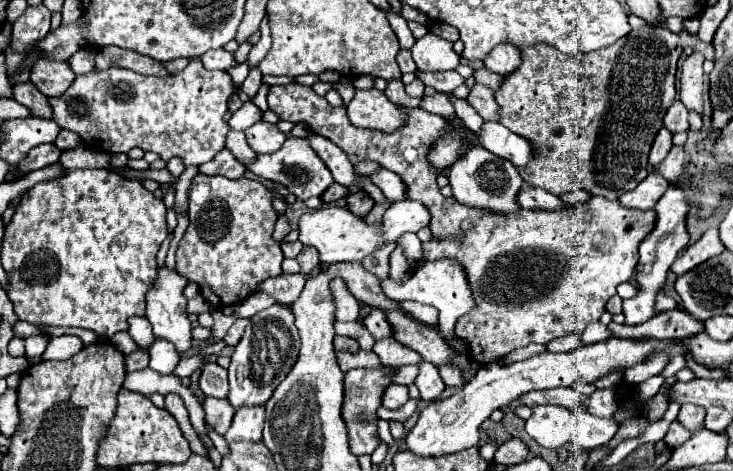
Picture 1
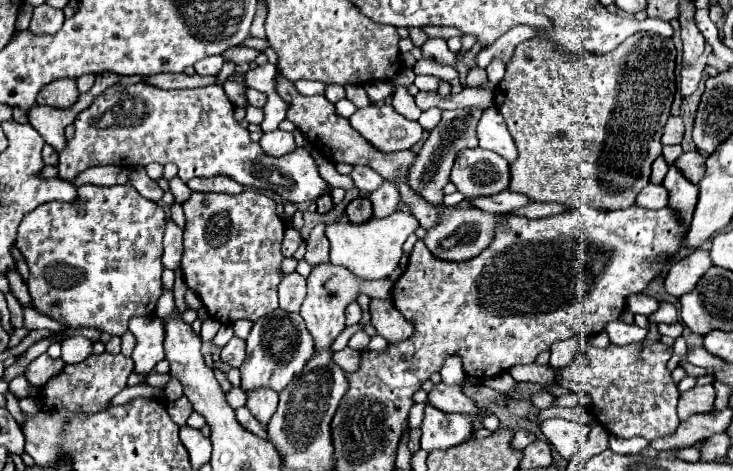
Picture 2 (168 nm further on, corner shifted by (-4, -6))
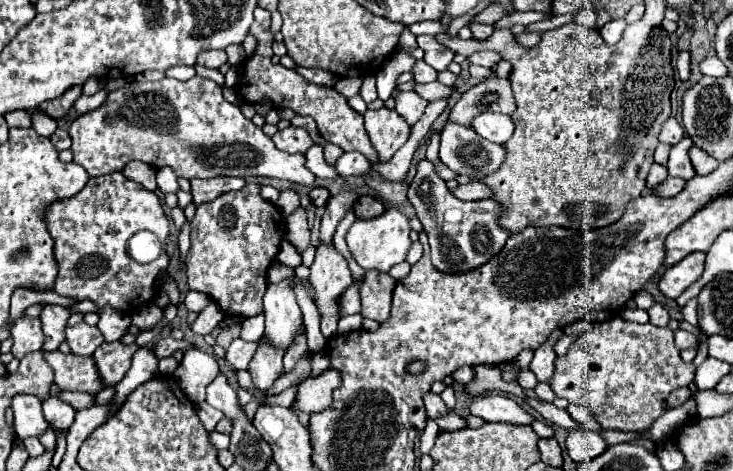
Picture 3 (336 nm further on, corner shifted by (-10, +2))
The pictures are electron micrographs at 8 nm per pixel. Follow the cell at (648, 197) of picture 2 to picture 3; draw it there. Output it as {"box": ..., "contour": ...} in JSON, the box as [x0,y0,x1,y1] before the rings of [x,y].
{"box":[654,176,684,196],"contour":[[[668,176],[660,186],[658,186],[658,192],[654,192],[656,196],[676,196],[684,190],[684,180],[682,178],[672,178]]]}

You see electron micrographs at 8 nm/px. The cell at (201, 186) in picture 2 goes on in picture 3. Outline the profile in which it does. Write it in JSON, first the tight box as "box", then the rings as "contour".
{"box":[190,176,246,206],"contour":[[[220,176],[220,178],[214,178],[214,180],[190,180],[192,184],[192,202],[196,206],[204,204],[204,202],[210,202],[214,198],[218,198],[222,192],[236,192],[236,190],[242,190],[246,186],[246,180],[244,178],[226,178],[226,176]]]}

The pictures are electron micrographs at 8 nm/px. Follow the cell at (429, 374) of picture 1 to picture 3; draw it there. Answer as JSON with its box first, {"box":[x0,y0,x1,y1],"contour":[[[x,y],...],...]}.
{"box":[470,394,534,426],"contour":[[[496,394],[472,400],[470,414],[486,422],[506,422],[512,426],[530,426],[534,422],[534,416],[522,410],[512,398],[496,396]]]}

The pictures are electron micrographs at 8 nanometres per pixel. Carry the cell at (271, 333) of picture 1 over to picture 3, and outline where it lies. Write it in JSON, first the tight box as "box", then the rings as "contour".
{"box":[264,276,302,350],"contour":[[[294,276],[278,284],[268,284],[268,290],[264,294],[264,316],[266,316],[264,336],[282,350],[290,346],[294,332],[298,332],[298,328],[302,326],[302,312],[294,296],[292,282]]]}

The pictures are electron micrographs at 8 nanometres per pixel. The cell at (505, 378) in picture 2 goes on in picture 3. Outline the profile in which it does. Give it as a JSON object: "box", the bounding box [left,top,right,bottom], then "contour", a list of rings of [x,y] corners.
{"box":[516,370,536,390],"contour":[[[524,370],[524,372],[520,372],[518,376],[516,376],[516,382],[524,388],[524,390],[530,390],[530,388],[534,388],[536,386],[536,376],[534,376],[534,372],[530,372],[530,370]]]}

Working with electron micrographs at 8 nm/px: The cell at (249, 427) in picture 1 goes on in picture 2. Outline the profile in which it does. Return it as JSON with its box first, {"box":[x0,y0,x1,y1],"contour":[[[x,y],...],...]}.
{"box":[246,388,278,426],"contour":[[[258,388],[256,392],[248,392],[246,408],[256,416],[256,420],[266,426],[272,414],[276,412],[278,406],[278,394],[268,392],[268,388]]]}

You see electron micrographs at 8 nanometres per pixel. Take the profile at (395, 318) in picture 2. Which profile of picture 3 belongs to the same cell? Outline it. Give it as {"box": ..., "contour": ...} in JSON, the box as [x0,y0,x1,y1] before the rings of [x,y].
{"box":[360,270,396,322],"contour":[[[366,270],[360,282],[360,300],[364,318],[372,318],[376,322],[384,322],[390,316],[392,292],[396,280],[390,274],[382,274],[378,270]]]}

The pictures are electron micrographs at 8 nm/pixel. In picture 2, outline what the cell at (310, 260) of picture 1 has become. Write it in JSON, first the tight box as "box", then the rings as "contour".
{"box":[304,224,328,266],"contour":[[[318,224],[310,232],[310,236],[306,240],[306,256],[304,256],[304,260],[310,266],[318,266],[318,264],[328,262],[328,240],[324,236],[324,226],[326,224]]]}

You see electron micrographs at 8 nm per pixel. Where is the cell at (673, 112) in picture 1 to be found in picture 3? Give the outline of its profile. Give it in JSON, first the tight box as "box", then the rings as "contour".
{"box":[660,116,684,146],"contour":[[[670,116],[664,124],[662,124],[662,130],[660,130],[660,142],[664,142],[664,144],[670,144],[670,146],[674,146],[674,144],[678,144],[682,138],[684,138],[684,128],[680,126],[680,122],[674,118],[674,116]]]}

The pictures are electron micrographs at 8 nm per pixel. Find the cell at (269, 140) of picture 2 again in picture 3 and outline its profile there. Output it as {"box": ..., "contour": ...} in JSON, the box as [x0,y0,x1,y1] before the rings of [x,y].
{"box":[272,126,314,154],"contour":[[[288,126],[286,130],[278,130],[272,136],[272,140],[282,152],[290,152],[290,154],[296,154],[296,152],[304,154],[314,144],[310,134],[304,128],[294,128],[294,126]]]}

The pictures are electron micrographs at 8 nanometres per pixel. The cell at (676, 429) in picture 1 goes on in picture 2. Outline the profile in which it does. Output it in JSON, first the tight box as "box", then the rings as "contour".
{"box":[564,342,678,440],"contour":[[[634,342],[628,346],[610,346],[608,350],[600,350],[594,346],[582,348],[574,362],[566,366],[564,372],[564,388],[570,388],[576,394],[592,398],[592,412],[600,420],[600,424],[618,438],[642,436],[648,440],[672,436],[678,426],[678,388],[672,382],[670,372],[666,370],[666,362],[672,356],[672,350],[662,342],[652,346],[642,346],[642,342]]]}

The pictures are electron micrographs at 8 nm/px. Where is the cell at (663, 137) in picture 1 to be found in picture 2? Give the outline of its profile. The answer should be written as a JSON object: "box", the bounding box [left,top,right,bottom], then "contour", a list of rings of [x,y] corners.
{"box":[650,156,668,184],"contour":[[[658,156],[658,160],[652,164],[652,176],[650,176],[650,182],[652,182],[652,184],[662,184],[666,172],[668,172],[668,164],[666,164],[664,156]]]}

